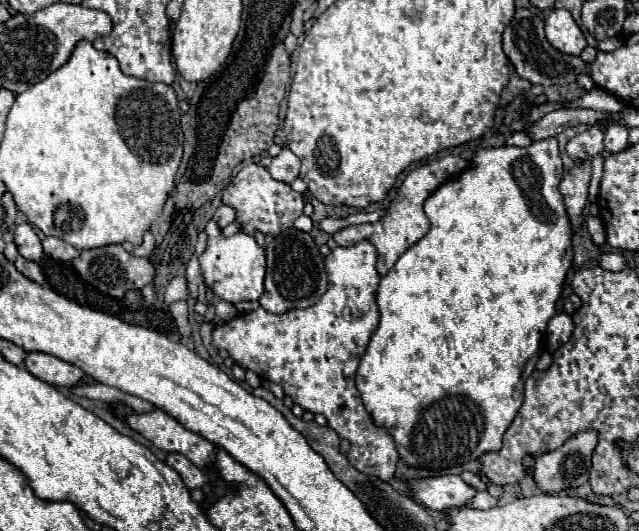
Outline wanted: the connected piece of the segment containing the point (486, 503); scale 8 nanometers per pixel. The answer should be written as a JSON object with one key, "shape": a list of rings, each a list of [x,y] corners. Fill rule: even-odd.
{"shape":[[[476,491],[474,501],[470,501],[470,505],[466,505],[466,507],[472,507],[472,509],[490,509],[496,503],[498,503],[498,499],[490,497],[486,491]]]}

